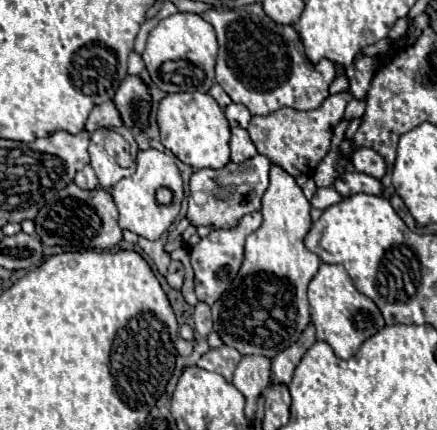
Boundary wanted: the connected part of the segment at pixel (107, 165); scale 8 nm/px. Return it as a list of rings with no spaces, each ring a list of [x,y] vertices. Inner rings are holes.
[[[100,129],[92,135],[90,139],[90,165],[94,167],[96,175],[98,175],[98,181],[100,181],[100,187],[110,191],[122,177],[128,177],[136,171],[136,165],[132,163],[130,167],[120,167],[104,149],[104,141],[106,141],[106,135],[108,135],[108,129]]]

